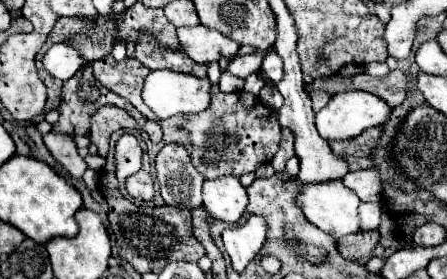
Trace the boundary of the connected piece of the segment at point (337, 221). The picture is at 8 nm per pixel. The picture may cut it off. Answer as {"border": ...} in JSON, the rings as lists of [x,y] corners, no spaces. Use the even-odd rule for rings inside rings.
{"border":[[[341,181],[301,185],[297,199],[305,217],[321,231],[333,237],[359,231],[359,199]]]}

